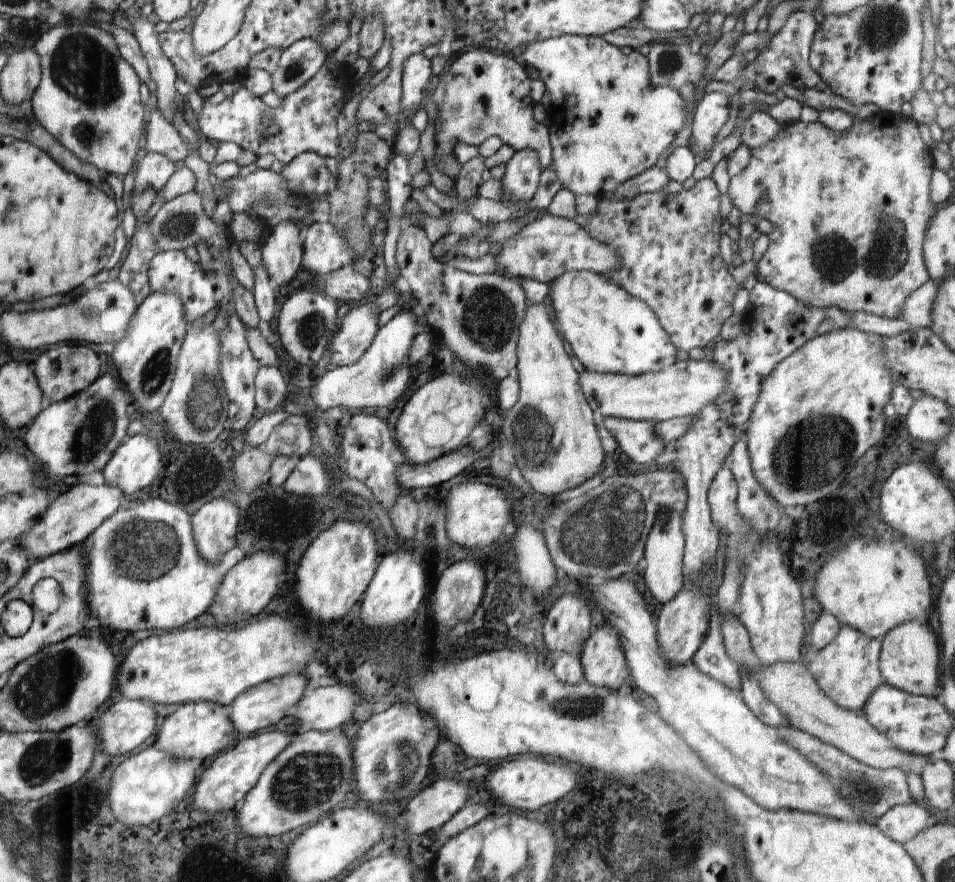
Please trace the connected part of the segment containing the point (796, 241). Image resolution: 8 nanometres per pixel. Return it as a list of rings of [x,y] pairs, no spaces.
[[[909,117],[902,120],[900,124],[892,126],[874,126],[866,120],[853,118],[854,124],[846,132],[834,131],[823,126],[819,121],[814,123],[794,122],[794,124],[784,125],[782,132],[770,140],[770,144],[764,144],[756,150],[751,150],[750,162],[748,166],[736,174],[728,184],[727,196],[732,204],[740,209],[743,214],[756,216],[762,220],[768,220],[774,230],[768,234],[768,250],[757,262],[756,274],[759,279],[770,284],[776,290],[792,294],[796,300],[800,300],[806,306],[828,309],[836,306],[844,312],[864,312],[876,314],[878,317],[888,319],[898,319],[900,310],[904,306],[904,300],[918,290],[930,280],[926,262],[924,262],[923,247],[926,242],[926,230],[936,214],[938,205],[930,198],[930,182],[933,171],[936,169],[932,149],[924,144],[918,125]]]

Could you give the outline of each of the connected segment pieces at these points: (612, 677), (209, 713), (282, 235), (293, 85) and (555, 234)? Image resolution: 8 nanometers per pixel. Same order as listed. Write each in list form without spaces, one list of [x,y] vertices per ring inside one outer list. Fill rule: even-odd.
[[[608,624],[589,635],[579,659],[584,681],[592,686],[618,691],[630,678],[618,633]]]
[[[202,701],[181,704],[158,726],[152,747],[182,760],[203,761],[210,756],[216,756],[220,750],[224,750],[226,746],[230,746],[238,739],[238,732],[234,730],[227,714],[227,706],[222,706],[220,703]]]
[[[282,220],[269,229],[261,243],[262,262],[268,276],[277,285],[291,283],[302,270],[304,256],[303,231],[292,220]]]
[[[304,38],[284,49],[278,60],[278,68],[272,74],[272,91],[280,98],[296,92],[311,80],[326,63],[329,53],[320,48],[320,42]]]
[[[550,214],[536,218],[520,232],[515,232],[512,238],[508,238],[508,242],[502,244],[502,250],[495,258],[498,266],[497,274],[518,282],[522,278],[529,278],[547,285],[564,272],[586,270],[598,275],[606,274],[614,269],[616,262],[614,250],[610,246],[594,240],[572,219]]]

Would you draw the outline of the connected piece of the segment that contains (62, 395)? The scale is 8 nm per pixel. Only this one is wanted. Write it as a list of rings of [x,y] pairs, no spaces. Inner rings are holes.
[[[55,344],[36,360],[38,384],[51,403],[57,403],[86,390],[99,376],[100,358],[87,345]]]

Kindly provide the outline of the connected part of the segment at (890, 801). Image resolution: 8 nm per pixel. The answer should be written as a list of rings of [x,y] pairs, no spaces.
[[[782,725],[776,728],[778,736],[792,748],[798,750],[806,757],[808,762],[816,765],[828,778],[828,782],[836,789],[838,796],[849,804],[849,807],[859,814],[865,822],[875,822],[887,810],[896,805],[909,805],[914,803],[908,791],[907,774],[898,767],[888,770],[878,770],[854,760],[833,747],[831,744],[822,742],[819,738],[813,737],[804,731],[790,726]]]

